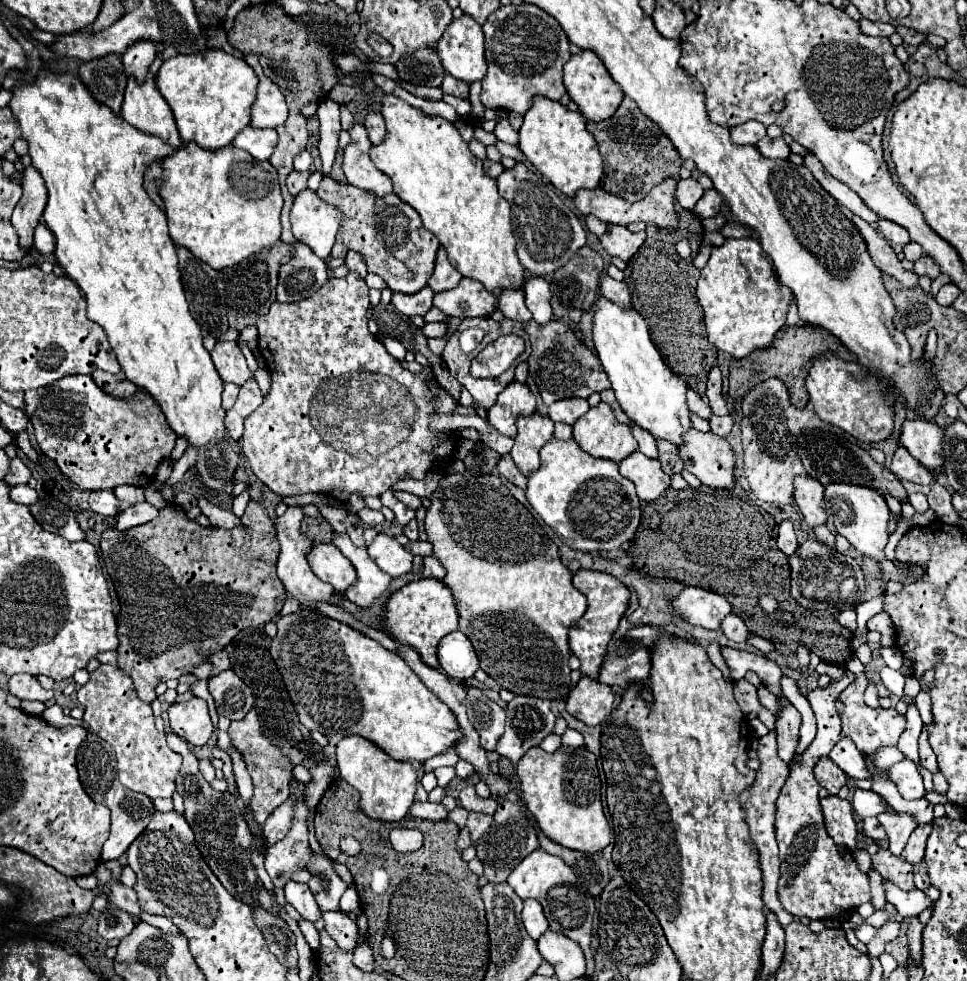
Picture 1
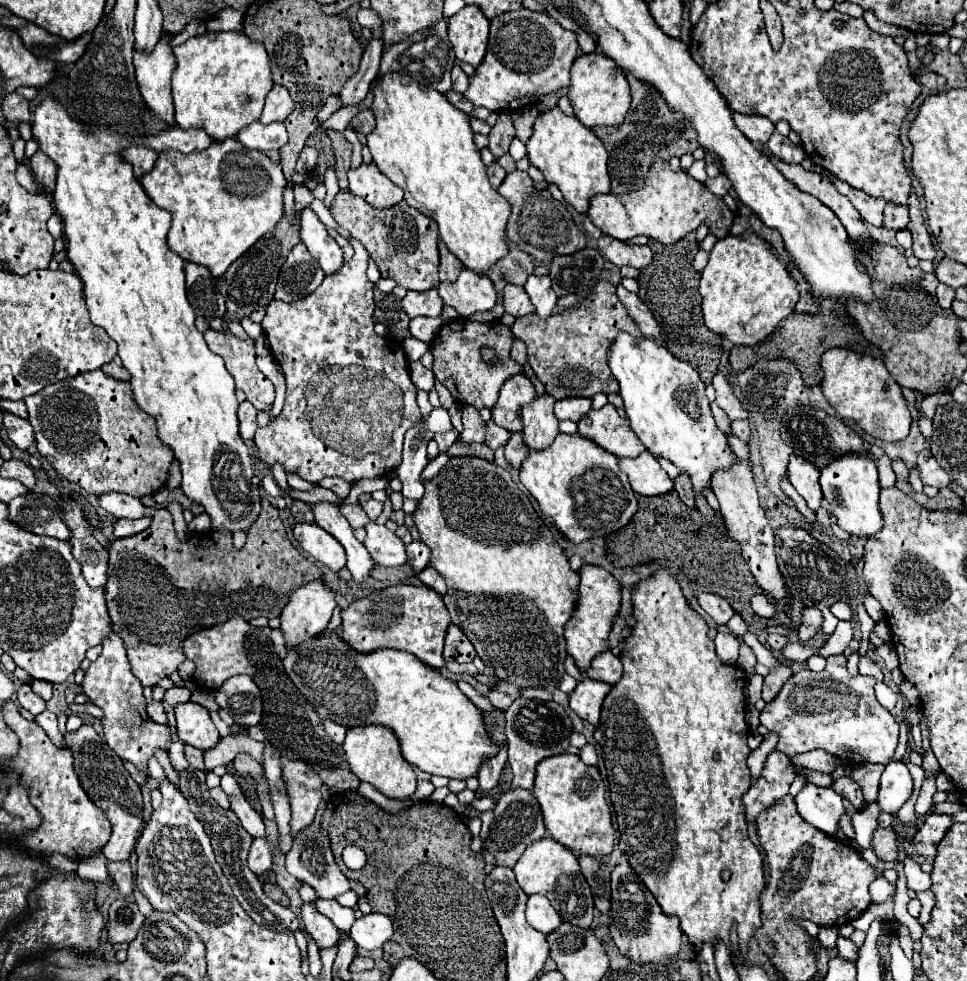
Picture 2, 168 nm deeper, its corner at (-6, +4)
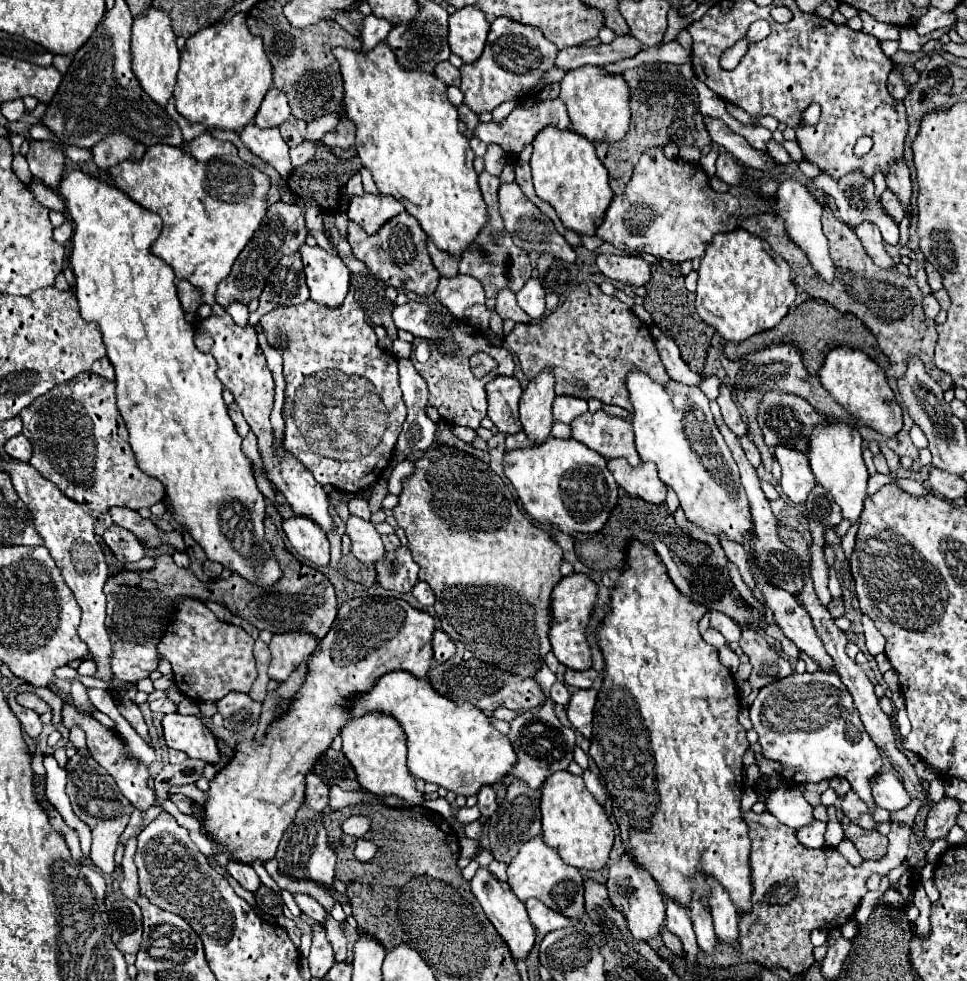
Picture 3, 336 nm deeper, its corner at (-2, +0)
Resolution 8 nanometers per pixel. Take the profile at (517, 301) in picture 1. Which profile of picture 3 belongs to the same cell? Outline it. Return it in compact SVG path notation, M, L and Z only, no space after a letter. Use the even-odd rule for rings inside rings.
M507 289L499 291L495 311L501 315L501 319L511 319L515 323L527 323L527 321L531 321L529 315L517 305L515 293L513 291L507 291Z

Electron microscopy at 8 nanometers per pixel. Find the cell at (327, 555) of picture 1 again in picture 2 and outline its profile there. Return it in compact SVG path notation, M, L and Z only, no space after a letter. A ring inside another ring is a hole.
M297 523L293 527L293 535L315 561L329 567L333 573L339 573L345 567L347 555L343 545L337 539L333 539L333 535L323 531L319 525Z

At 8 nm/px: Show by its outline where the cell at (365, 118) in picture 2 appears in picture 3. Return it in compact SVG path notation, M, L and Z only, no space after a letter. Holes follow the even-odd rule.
M343 117L335 129L331 129L329 133L323 135L321 141L327 147L343 147L343 149L353 147L353 143L355 143L355 125L347 117Z

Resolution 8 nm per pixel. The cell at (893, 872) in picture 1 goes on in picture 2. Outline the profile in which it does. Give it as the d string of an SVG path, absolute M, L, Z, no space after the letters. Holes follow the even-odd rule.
M877 827L877 831L873 833L873 851L877 853L879 859L883 861L897 861L897 845L895 845L895 833L891 827L883 829Z

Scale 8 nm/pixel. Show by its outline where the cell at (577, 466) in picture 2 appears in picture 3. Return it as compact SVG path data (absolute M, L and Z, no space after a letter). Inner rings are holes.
M547 437L541 445L507 451L503 467L525 511L539 523L557 525L563 533L597 533L617 503L619 487L607 471L605 457L575 439Z

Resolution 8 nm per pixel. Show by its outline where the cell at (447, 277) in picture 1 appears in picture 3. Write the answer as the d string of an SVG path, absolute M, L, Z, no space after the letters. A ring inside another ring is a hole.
M431 239L427 241L427 249L429 249L429 255L431 255L431 259L433 259L435 269L437 269L441 275L445 275L445 277L455 277L455 275L459 273L459 271L457 271L457 267L459 267L459 257L457 257L457 255L439 251L439 249L433 245Z

